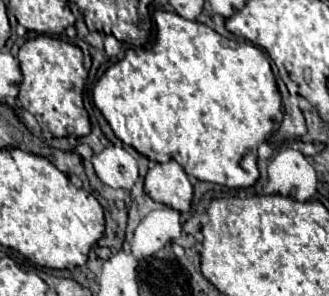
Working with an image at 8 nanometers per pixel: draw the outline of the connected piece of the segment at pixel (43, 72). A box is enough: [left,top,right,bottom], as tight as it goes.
[17,35,92,137]

